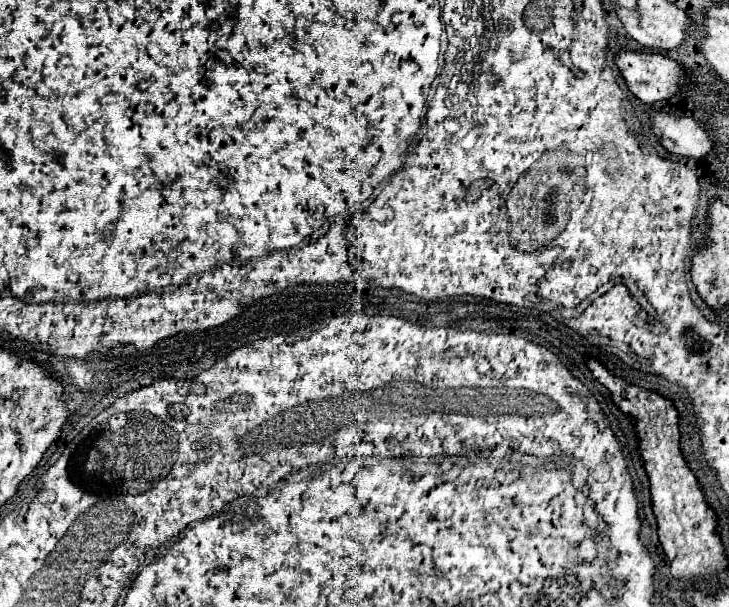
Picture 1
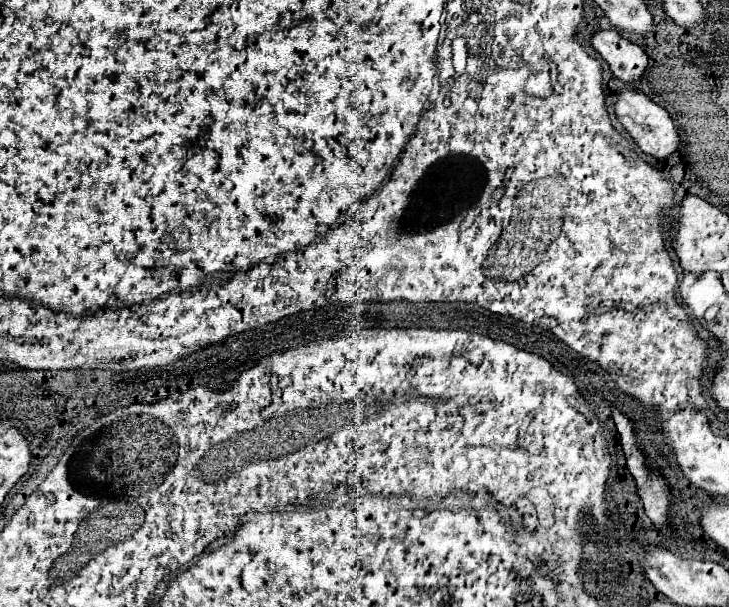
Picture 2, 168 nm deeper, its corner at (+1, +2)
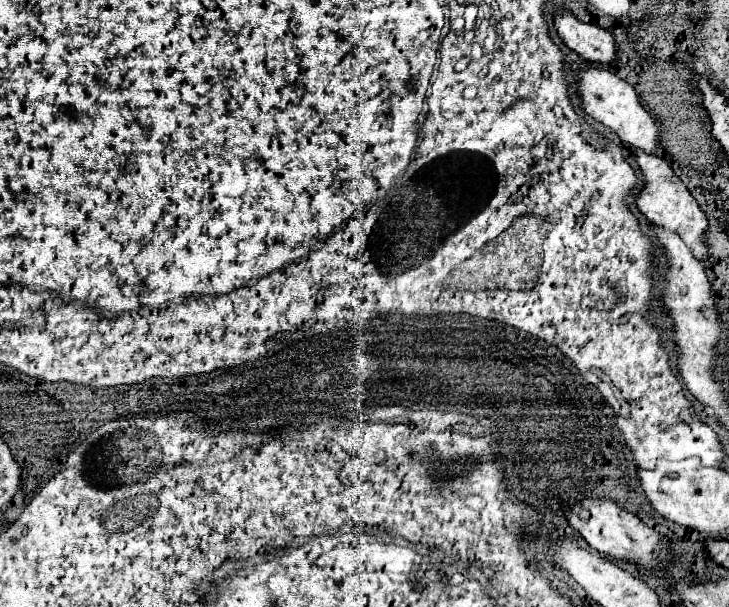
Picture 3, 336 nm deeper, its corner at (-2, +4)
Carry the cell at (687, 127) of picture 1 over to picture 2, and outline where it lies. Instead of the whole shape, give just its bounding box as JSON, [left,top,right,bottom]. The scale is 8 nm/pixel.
[615,88,681,158]

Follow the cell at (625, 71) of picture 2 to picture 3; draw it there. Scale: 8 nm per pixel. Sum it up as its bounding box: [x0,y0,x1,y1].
[554,12,620,64]

